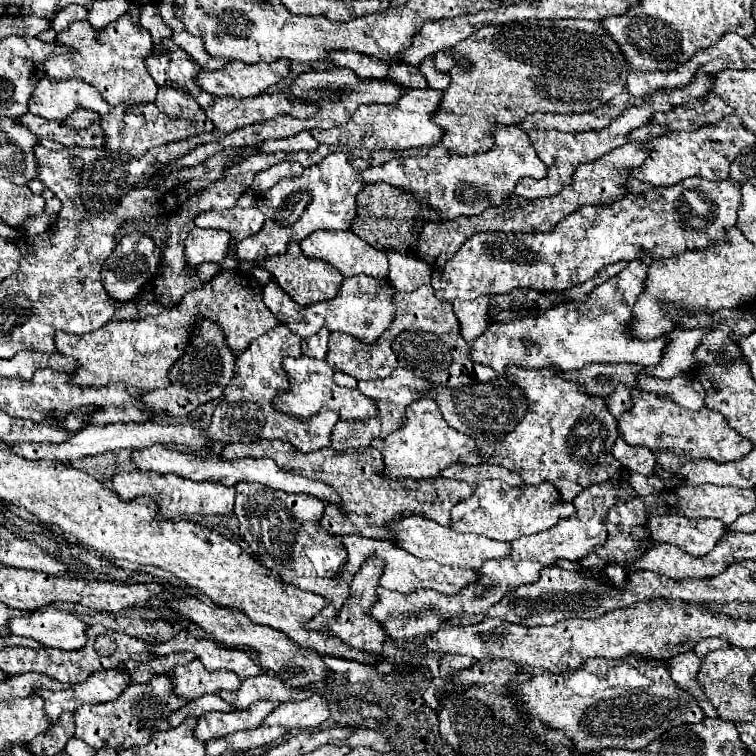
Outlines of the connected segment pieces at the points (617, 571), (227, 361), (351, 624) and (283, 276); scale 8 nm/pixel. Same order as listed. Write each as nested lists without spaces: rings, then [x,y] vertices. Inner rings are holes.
[[[610,564],[605,567],[604,573],[614,586],[617,586],[617,588],[625,588],[626,573],[623,567],[616,564]]]
[[[199,318],[185,344],[183,356],[179,356],[169,370],[171,384],[165,390],[153,390],[141,394],[139,400],[153,412],[153,416],[185,416],[193,412],[199,404],[221,398],[233,374],[235,374],[235,354],[229,348],[219,324],[215,320]]]
[[[377,558],[367,560],[367,562],[359,568],[359,572],[353,576],[351,594],[349,594],[349,598],[345,600],[345,604],[343,604],[343,608],[341,608],[341,612],[339,612],[339,616],[333,618],[333,622],[331,622],[331,634],[337,636],[343,644],[355,646],[355,648],[359,648],[359,650],[365,650],[365,652],[377,654],[377,656],[381,654],[381,646],[383,646],[383,642],[385,642],[387,636],[385,636],[385,632],[381,630],[381,626],[379,626],[375,620],[371,620],[371,616],[369,616],[367,612],[369,612],[369,608],[375,604],[375,598],[377,598],[375,590],[377,590],[377,586],[379,586],[377,580],[379,580],[381,572],[383,572],[383,564],[381,564]]]
[[[289,244],[289,250],[281,256],[271,256],[269,260],[263,260],[261,264],[245,264],[239,262],[241,270],[251,270],[253,266],[265,266],[265,270],[273,272],[277,284],[297,302],[297,304],[313,304],[313,302],[325,302],[331,300],[333,296],[337,296],[343,276],[329,264],[321,262],[321,260],[309,260],[303,256],[299,244]]]

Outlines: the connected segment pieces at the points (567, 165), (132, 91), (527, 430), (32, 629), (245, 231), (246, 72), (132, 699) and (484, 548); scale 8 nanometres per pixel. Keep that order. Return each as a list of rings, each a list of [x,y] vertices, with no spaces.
[[[697,72],[695,80],[691,84],[687,84],[685,88],[681,90],[663,90],[661,96],[653,96],[651,100],[643,102],[641,106],[629,106],[621,112],[621,116],[617,116],[615,120],[611,120],[609,126],[601,128],[601,130],[591,130],[591,132],[583,132],[583,134],[563,134],[563,132],[557,132],[557,130],[549,130],[549,132],[541,132],[541,130],[533,130],[529,132],[529,138],[531,138],[531,144],[535,146],[535,152],[537,156],[541,158],[541,162],[547,166],[547,176],[543,180],[533,180],[533,178],[521,178],[517,184],[515,184],[515,194],[517,196],[523,196],[523,198],[543,198],[543,196],[553,196],[555,192],[563,190],[575,168],[583,162],[595,162],[599,160],[601,156],[609,154],[611,150],[615,150],[617,146],[623,146],[627,140],[625,136],[643,126],[655,112],[667,112],[669,108],[677,106],[677,104],[685,104],[697,96],[705,96],[705,92],[711,88],[711,74],[705,74],[705,72]]]
[[[123,14],[105,28],[93,28],[87,20],[69,24],[69,30],[57,34],[59,46],[67,46],[67,54],[55,54],[45,60],[45,72],[51,80],[81,78],[95,86],[105,102],[111,106],[135,106],[155,100],[157,84],[149,76],[143,60],[151,50],[151,36],[141,24],[135,24],[131,16]]]
[[[509,368],[505,376],[517,382],[533,404],[529,406],[529,414],[505,438],[491,442],[477,440],[477,450],[485,460],[499,460],[501,466],[519,474],[525,484],[551,482],[561,502],[573,500],[593,484],[607,482],[621,470],[621,464],[613,456],[613,444],[619,438],[617,420],[603,398],[587,396],[577,384],[561,380],[555,368]]]
[[[51,606],[37,608],[19,618],[11,618],[7,628],[11,634],[31,636],[39,644],[59,648],[59,650],[75,650],[85,646],[87,642],[85,638],[87,626],[71,614],[71,628],[69,628],[63,616]]]
[[[227,208],[227,210],[205,210],[195,218],[195,226],[201,228],[221,228],[231,234],[231,250],[235,256],[235,242],[257,234],[265,222],[265,214],[257,208]]]
[[[229,62],[221,70],[199,72],[195,84],[213,96],[249,98],[259,96],[259,92],[279,82],[279,78],[287,74],[287,70],[289,62],[273,62],[273,64]]]
[[[153,676],[153,680],[145,684],[133,684],[123,690],[123,694],[113,702],[103,704],[83,704],[73,712],[75,716],[75,736],[87,742],[91,748],[113,748],[125,750],[135,744],[143,744],[149,740],[149,732],[167,728],[167,716],[181,708],[185,700],[177,698],[171,690],[171,676]]]
[[[407,516],[401,520],[393,520],[387,524],[387,528],[393,534],[393,542],[407,550],[409,554],[413,554],[419,560],[435,560],[443,566],[459,566],[459,568],[479,568],[483,564],[483,560],[487,558],[503,558],[509,554],[511,544],[509,542],[497,542],[497,540],[489,540],[485,536],[477,536],[477,534],[459,534],[453,532],[447,526],[439,526],[433,520],[427,520],[423,516]]]

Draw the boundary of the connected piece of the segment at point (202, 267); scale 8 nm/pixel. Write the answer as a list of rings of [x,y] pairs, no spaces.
[[[203,262],[197,266],[197,276],[201,282],[209,282],[219,270],[221,270],[221,266],[217,266],[217,262]]]

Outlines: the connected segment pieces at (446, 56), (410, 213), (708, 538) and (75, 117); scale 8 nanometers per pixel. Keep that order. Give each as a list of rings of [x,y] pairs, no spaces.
[[[439,52],[435,56],[435,66],[441,70],[441,72],[449,72],[453,68],[453,56],[451,52]]]
[[[369,184],[357,194],[357,218],[353,220],[351,232],[381,251],[395,248],[401,254],[414,257],[418,253],[419,235],[429,218],[437,218],[437,212],[415,202],[409,192],[403,192],[389,184]]]
[[[653,516],[649,530],[655,542],[669,542],[683,548],[689,554],[703,556],[713,550],[719,538],[725,534],[725,524],[715,518],[685,518],[685,516]]]
[[[77,108],[73,114],[69,114],[65,120],[63,120],[67,126],[75,128],[75,130],[83,130],[83,128],[89,128],[91,124],[99,124],[101,122],[101,116],[93,110],[87,110],[87,108]]]

